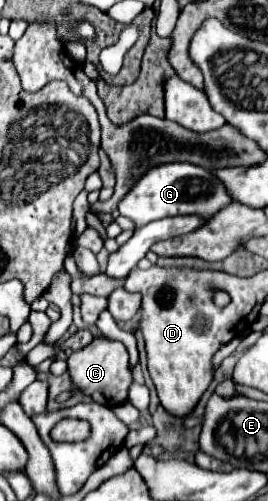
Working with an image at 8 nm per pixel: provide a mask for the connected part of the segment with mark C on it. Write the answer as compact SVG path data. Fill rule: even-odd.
M105 336L93 338L91 344L73 352L67 358L67 364L69 364L69 374L75 382L75 388L81 390L83 394L91 396L97 404L113 408L127 400L127 390L129 390L133 378L129 372L129 354L127 354L127 348L123 342L111 340Z

